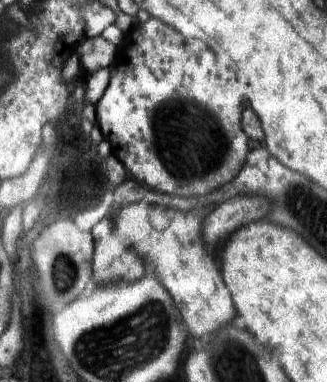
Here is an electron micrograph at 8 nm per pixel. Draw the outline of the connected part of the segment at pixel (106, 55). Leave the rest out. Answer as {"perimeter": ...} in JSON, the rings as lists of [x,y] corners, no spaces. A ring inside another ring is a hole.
{"perimeter":[[[102,35],[96,37],[88,36],[88,40],[80,45],[77,50],[81,68],[87,74],[96,72],[100,68],[109,68],[117,52],[118,47],[107,41]]]}

